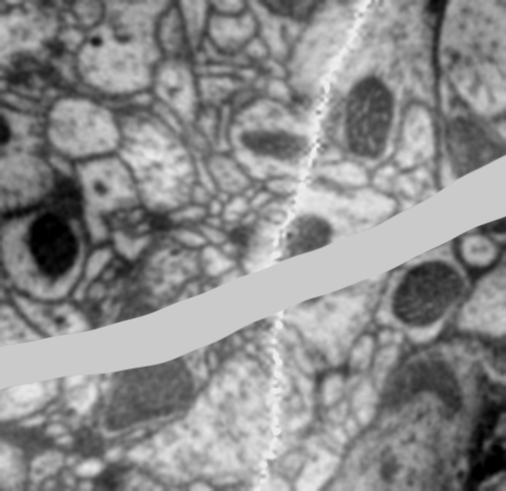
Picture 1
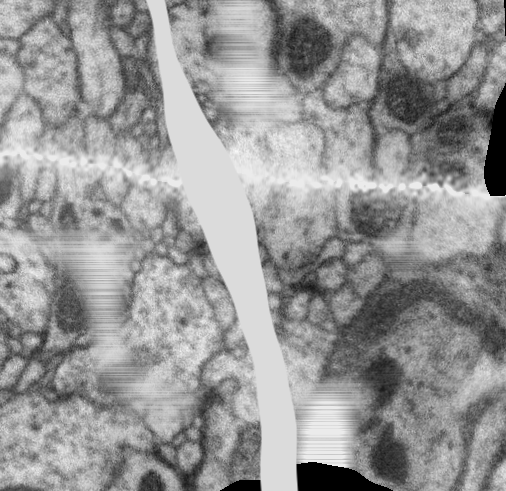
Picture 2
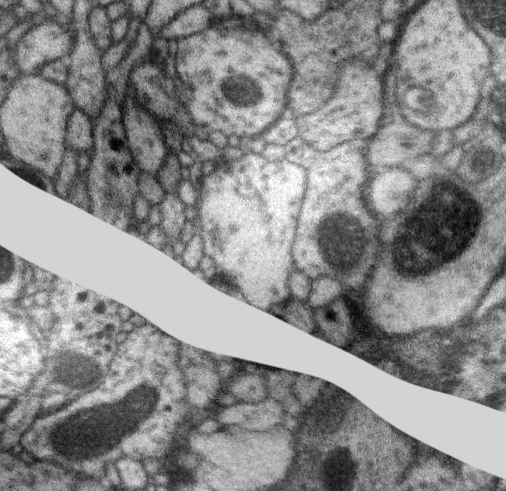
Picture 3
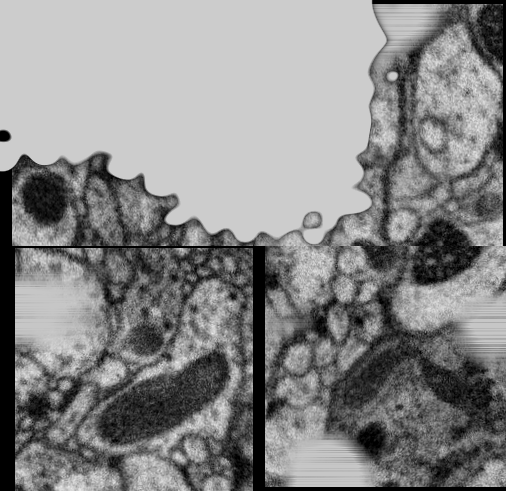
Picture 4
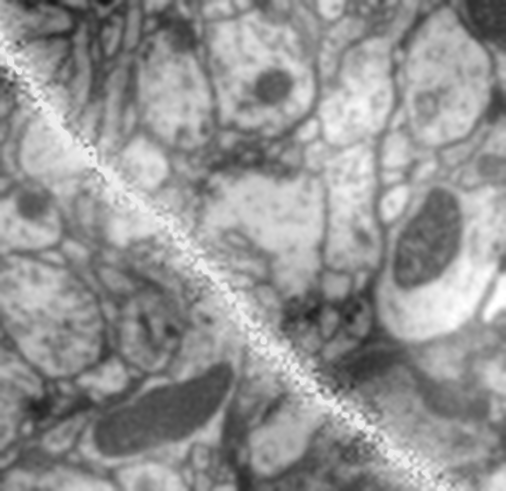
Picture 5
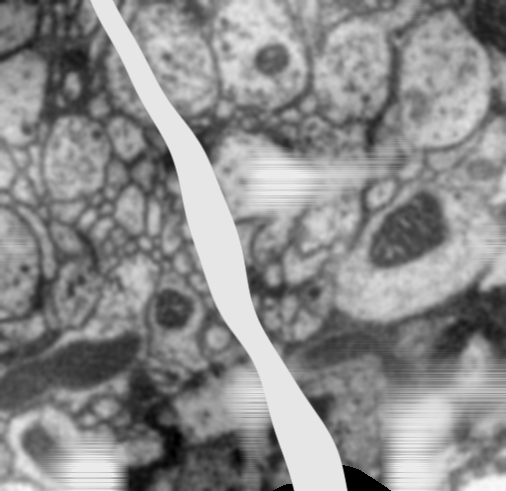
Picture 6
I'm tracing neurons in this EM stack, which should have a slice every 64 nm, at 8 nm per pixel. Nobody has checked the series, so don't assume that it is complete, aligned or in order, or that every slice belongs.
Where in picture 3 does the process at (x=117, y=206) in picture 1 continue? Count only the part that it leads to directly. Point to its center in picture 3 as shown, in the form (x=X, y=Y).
(x=81, y=136)

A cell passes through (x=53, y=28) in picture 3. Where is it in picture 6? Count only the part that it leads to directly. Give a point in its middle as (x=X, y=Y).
(x=9, y=26)

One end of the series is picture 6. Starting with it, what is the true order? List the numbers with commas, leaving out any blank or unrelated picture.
6, 5, 4, 3, 2, 1

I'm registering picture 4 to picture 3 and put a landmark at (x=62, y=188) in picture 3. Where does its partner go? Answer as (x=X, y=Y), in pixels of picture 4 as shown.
(x=86, y=194)

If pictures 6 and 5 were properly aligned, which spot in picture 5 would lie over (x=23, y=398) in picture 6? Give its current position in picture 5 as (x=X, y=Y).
(x=121, y=448)

